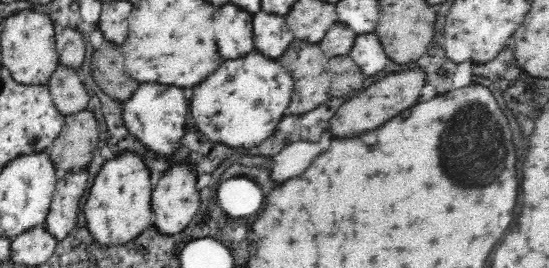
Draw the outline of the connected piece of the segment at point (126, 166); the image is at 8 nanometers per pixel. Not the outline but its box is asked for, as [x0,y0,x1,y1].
[83,152,153,248]

